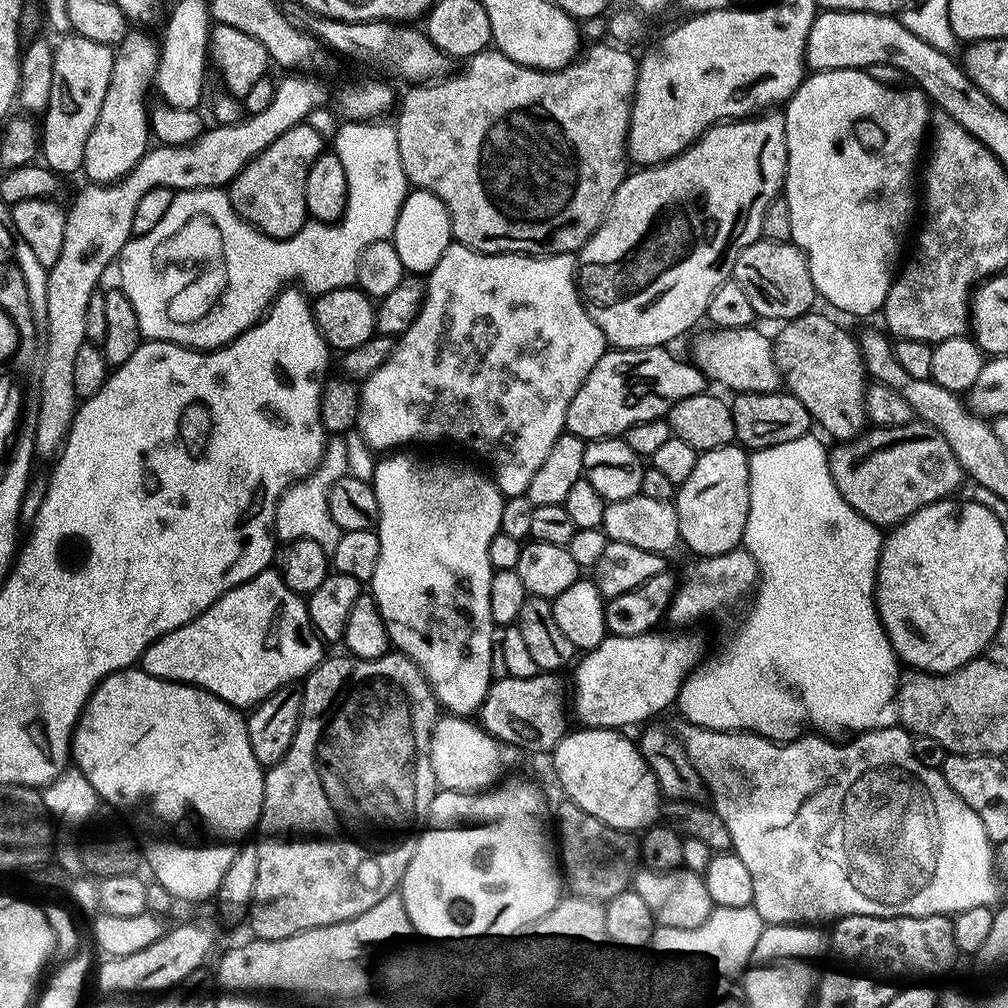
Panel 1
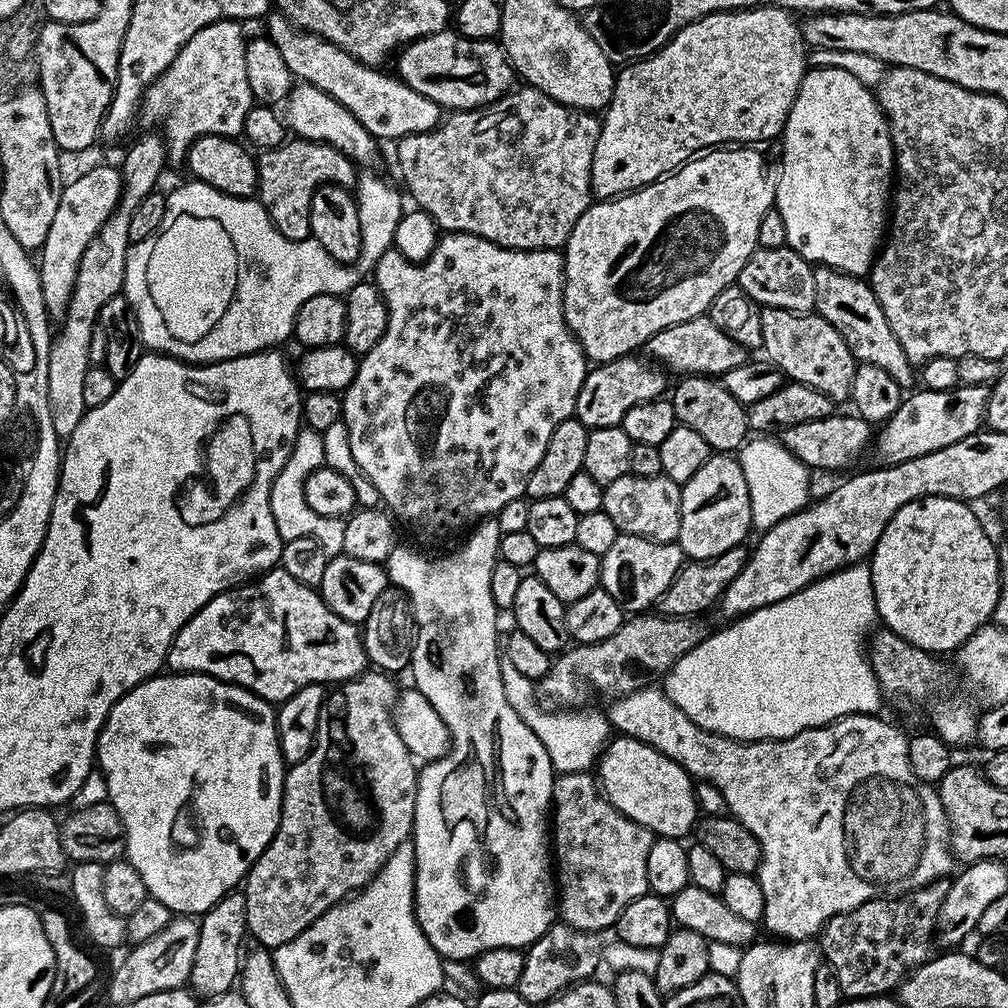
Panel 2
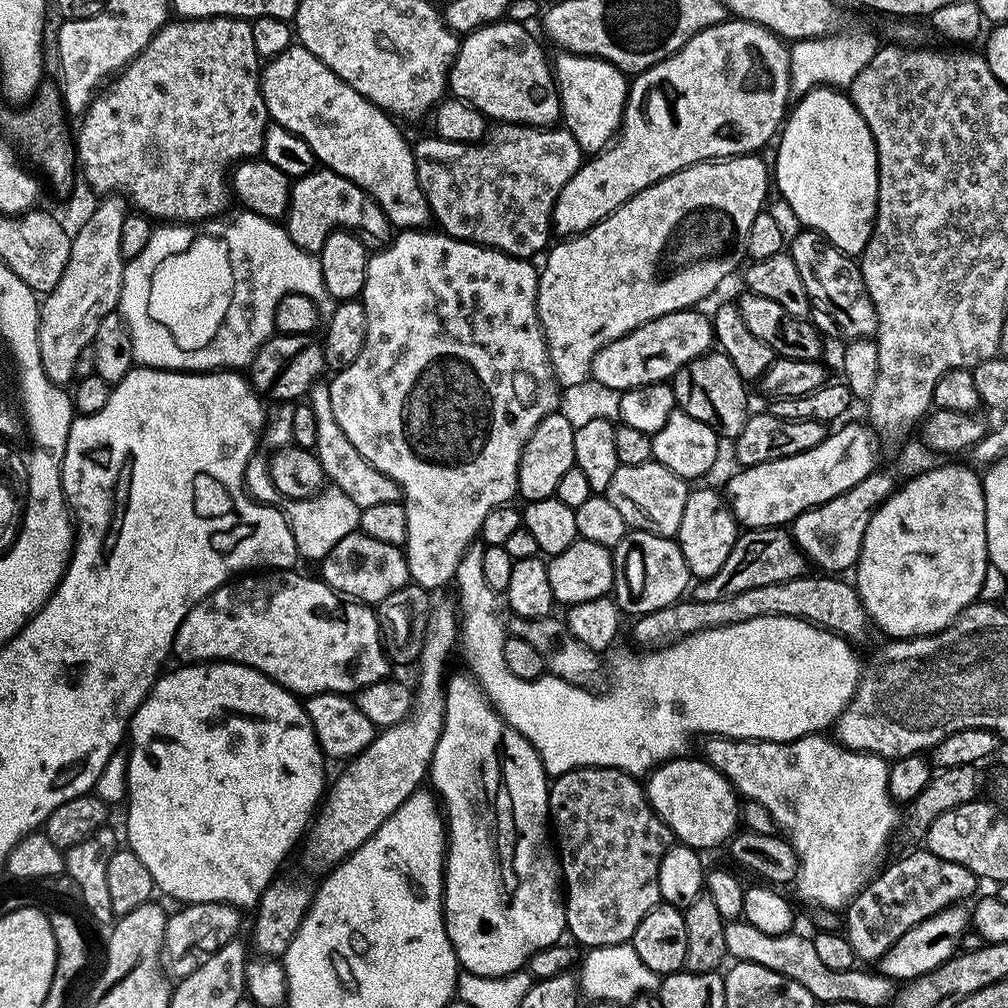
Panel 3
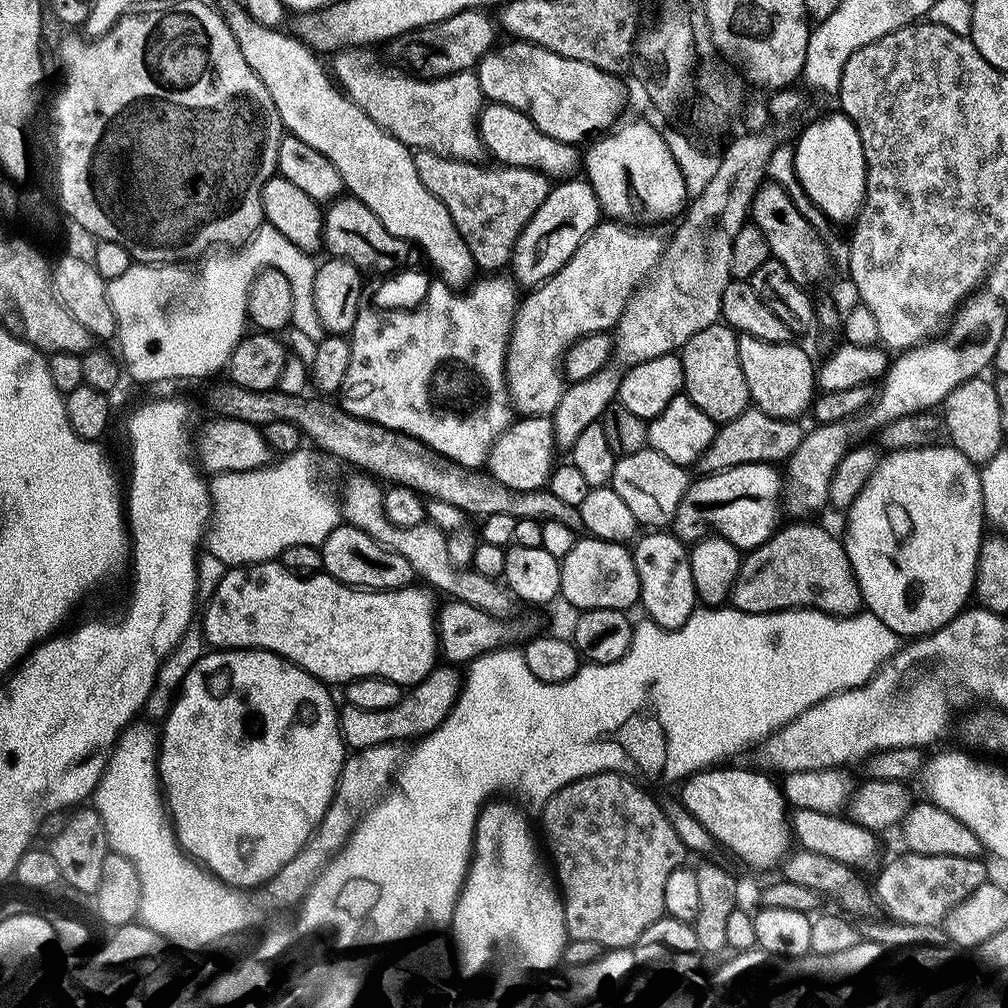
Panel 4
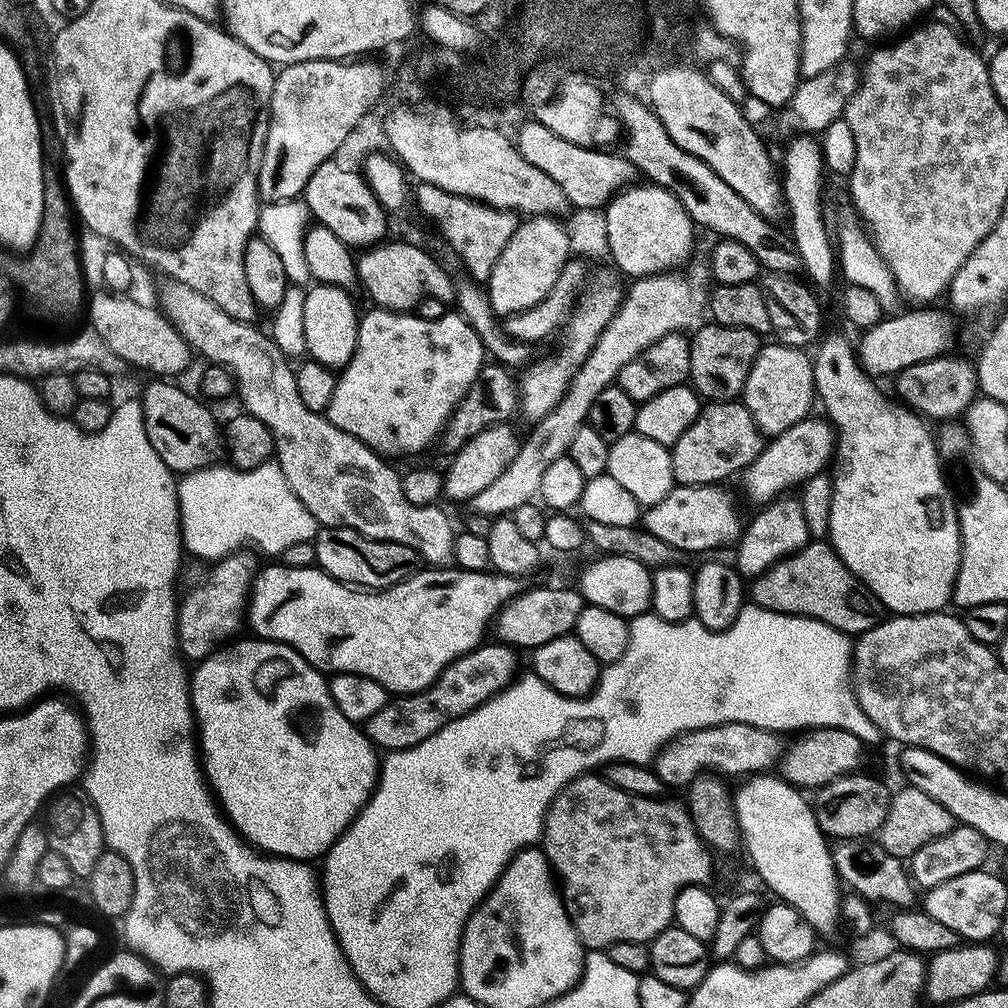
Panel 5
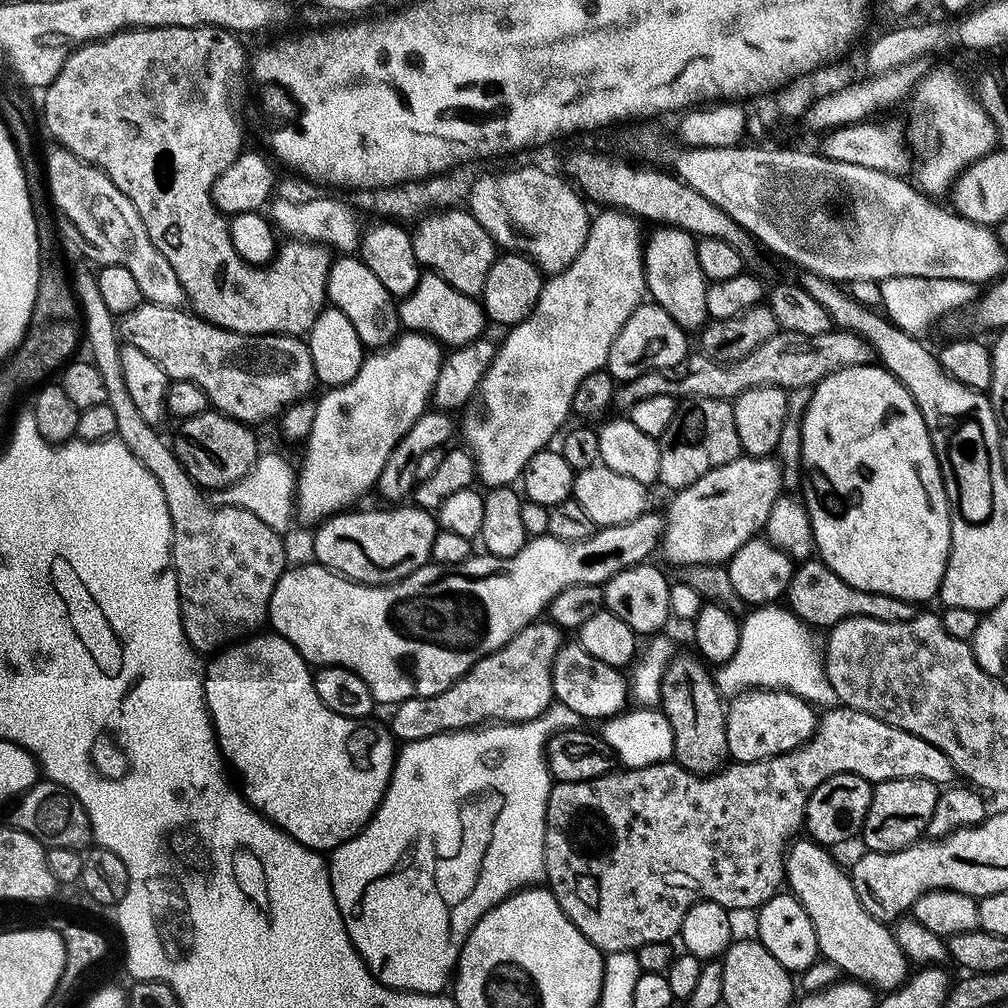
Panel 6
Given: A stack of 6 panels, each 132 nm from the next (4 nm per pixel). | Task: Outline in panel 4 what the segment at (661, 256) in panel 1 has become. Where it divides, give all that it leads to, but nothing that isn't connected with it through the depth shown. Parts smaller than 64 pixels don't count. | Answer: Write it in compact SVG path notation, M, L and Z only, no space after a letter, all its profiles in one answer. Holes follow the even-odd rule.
M601 222L584 239L582 246L549 278L528 296L519 301L516 318L512 321L511 338L508 340L504 372L507 378L508 398L513 411L519 416L547 416L553 414L566 387L562 379L562 361L572 344L595 332L607 333L615 328L620 316L627 308L631 297L640 288L642 281L659 263L666 247L665 241L655 236L655 231L640 230L619 222Z

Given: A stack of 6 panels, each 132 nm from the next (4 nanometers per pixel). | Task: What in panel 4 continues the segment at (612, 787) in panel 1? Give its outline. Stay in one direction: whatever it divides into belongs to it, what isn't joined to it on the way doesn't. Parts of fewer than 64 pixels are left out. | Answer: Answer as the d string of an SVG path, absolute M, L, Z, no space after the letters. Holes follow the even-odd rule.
M713 766L687 777L682 784L684 789L678 792L678 799L713 836L721 849L729 848L742 863L749 864L752 868L772 868L775 864L777 867L790 851L790 812L781 785L777 781L775 784L771 780L773 777L763 771L751 772L748 768L728 767L732 766Z

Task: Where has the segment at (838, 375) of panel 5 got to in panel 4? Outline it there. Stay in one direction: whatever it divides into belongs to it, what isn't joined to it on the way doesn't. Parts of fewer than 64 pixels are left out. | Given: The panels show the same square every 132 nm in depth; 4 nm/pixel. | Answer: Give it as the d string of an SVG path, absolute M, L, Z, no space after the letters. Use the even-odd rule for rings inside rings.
M940 447L889 451L846 510L848 533L843 533L842 539L862 590L864 608L901 638L927 636L946 626L965 611L976 586L976 563L986 536L981 469L957 448Z

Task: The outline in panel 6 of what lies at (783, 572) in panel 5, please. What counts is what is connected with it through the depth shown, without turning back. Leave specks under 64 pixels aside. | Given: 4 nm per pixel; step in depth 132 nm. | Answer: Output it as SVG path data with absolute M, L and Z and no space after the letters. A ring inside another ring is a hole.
M809 558L793 571L792 581L786 593L786 604L805 625L821 630L830 629L846 618L865 616L882 622L907 622L918 615L917 605L913 601L858 590L842 582L842 578L838 578L838 574L834 574L834 570L830 570L830 566L826 566L819 558Z

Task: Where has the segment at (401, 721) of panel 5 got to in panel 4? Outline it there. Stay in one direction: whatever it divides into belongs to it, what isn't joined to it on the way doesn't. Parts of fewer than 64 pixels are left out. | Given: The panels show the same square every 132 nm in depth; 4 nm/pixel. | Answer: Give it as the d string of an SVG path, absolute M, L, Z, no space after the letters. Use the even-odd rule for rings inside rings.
M444 662L433 668L426 679L405 691L397 704L386 706L386 710L361 710L359 706L345 703L338 712L344 743L349 749L359 750L383 744L400 744L404 740L419 741L448 717L460 696L461 687L461 669L453 663Z

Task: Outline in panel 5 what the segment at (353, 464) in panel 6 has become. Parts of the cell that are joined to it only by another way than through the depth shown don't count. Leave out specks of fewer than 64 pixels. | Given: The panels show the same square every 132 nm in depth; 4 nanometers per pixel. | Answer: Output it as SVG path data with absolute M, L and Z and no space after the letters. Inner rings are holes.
M375 306L369 309L360 316L356 352L339 373L326 415L338 430L354 434L354 438L375 452L416 452L443 433L449 418L479 379L486 364L486 353L478 334L460 314L423 320L416 316L420 314L389 312Z

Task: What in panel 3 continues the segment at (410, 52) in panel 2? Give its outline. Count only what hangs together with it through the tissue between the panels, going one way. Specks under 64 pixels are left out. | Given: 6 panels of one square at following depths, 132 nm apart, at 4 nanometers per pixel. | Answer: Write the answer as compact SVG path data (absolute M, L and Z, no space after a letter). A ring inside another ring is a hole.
M501 18L495 24L484 24L481 28L475 28L473 32L467 33L460 41L460 49L454 58L452 67L448 69L447 91L457 100L476 108L485 118L492 122L503 122L505 124L527 124L530 128L547 128L555 125L561 119L560 114L560 90L556 83L553 65L550 63L550 56L544 53L544 48L527 32L528 28L523 23L516 23L507 18Z

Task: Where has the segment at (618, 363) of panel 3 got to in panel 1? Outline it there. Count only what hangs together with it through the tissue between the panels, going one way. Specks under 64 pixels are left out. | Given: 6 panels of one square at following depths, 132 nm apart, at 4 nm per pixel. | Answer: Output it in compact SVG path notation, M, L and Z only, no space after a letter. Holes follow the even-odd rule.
M759 327L711 329L698 335L692 346L693 361L709 381L716 381L731 393L768 393L777 391L784 376L773 354L773 339L762 334Z

